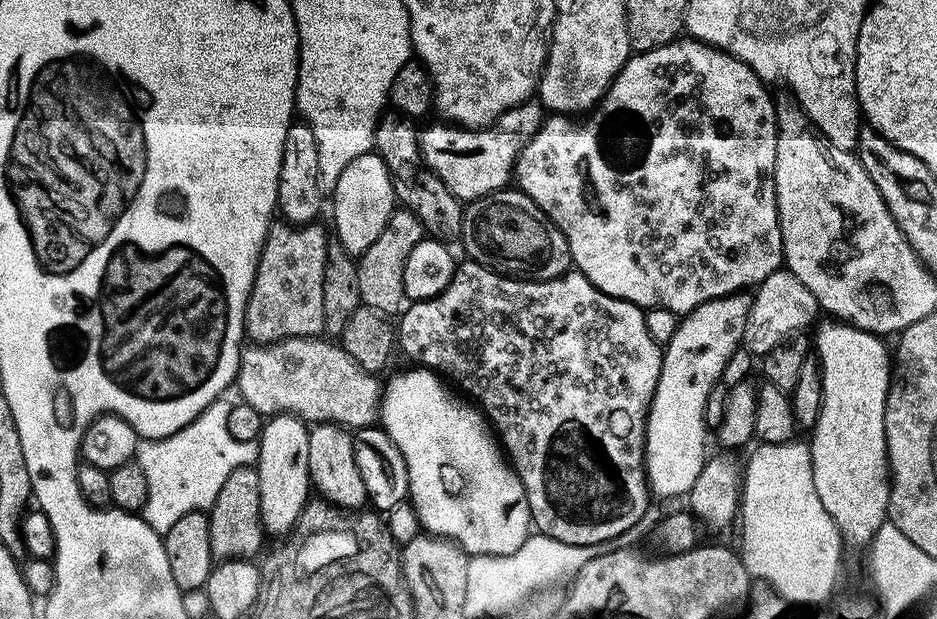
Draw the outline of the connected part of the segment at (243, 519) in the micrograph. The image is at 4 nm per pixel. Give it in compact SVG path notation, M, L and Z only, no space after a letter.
M255 467L234 470L234 474L230 474L226 482L222 482L222 490L218 490L218 498L214 498L207 514L213 561L256 558L256 555L261 555L260 547L263 546L264 540L266 541L266 533L262 522L262 498Z

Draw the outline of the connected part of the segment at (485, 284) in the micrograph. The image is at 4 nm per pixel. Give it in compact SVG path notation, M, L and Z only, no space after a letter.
M465 259L457 263L456 273L450 278L450 286L446 286L442 294L429 300L409 303L399 313L398 348L412 359L413 365L427 368L455 385L465 397L475 401L484 413L506 453L508 463L522 482L535 531L570 546L590 547L633 528L650 505L648 477L644 474L644 428L648 425L648 411L658 386L664 353L662 345L650 338L644 313L645 309L639 304L620 300L617 296L607 296L575 270L565 272L556 280L518 280L501 276L498 272L491 272L486 266Z

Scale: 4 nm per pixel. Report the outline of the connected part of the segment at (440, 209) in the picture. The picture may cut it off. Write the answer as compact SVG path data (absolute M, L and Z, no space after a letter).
M388 110L381 115L376 124L377 156L382 158L386 170L392 176L392 189L397 201L422 222L425 233L433 240L456 242L464 225L465 205L446 186L440 178L424 167L420 158L420 138L418 128L409 117L400 115L395 110Z

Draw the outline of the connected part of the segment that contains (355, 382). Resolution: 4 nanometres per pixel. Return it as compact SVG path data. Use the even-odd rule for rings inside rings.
M294 337L276 344L248 346L241 351L240 369L234 381L240 387L239 399L254 406L260 415L271 418L277 414L299 416L305 422L331 422L359 430L375 425L380 411L382 384L373 373L362 370L339 343L328 338Z

